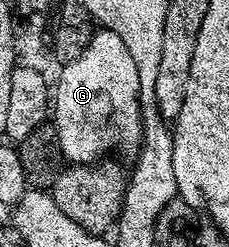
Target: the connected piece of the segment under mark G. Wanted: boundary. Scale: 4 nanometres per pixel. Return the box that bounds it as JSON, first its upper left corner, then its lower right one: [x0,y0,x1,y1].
[53,29,143,165]

